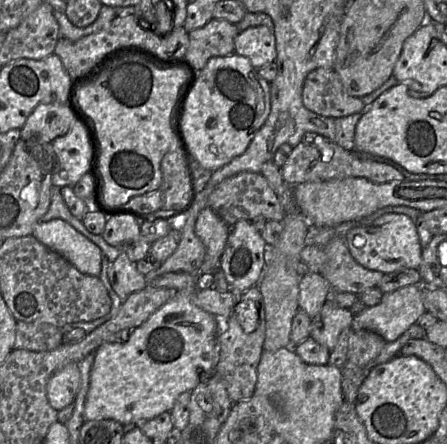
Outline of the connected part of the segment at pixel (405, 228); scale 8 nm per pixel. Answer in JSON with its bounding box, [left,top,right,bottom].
[345,214,423,273]

